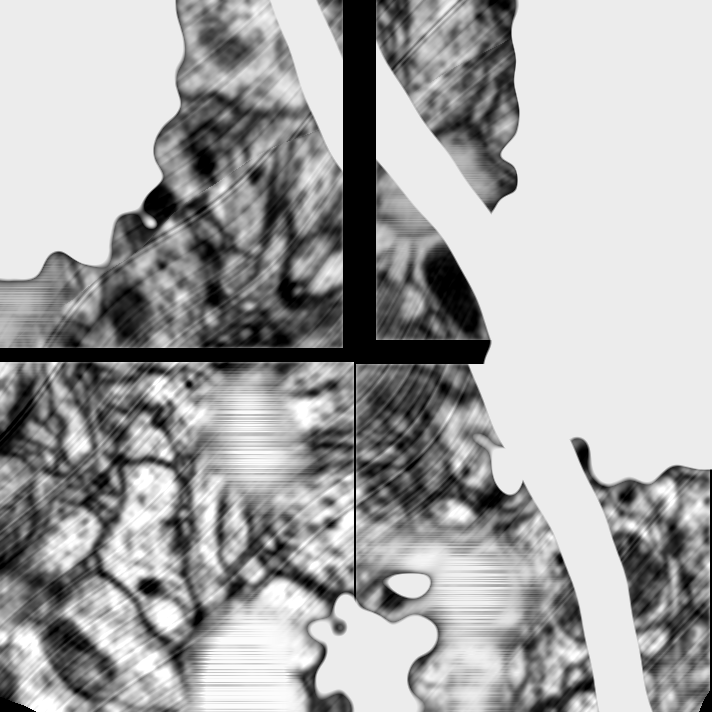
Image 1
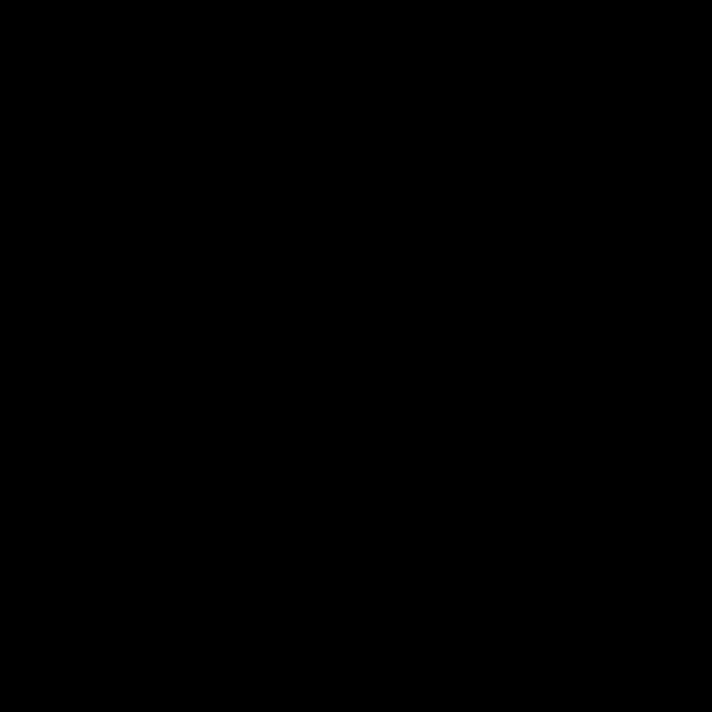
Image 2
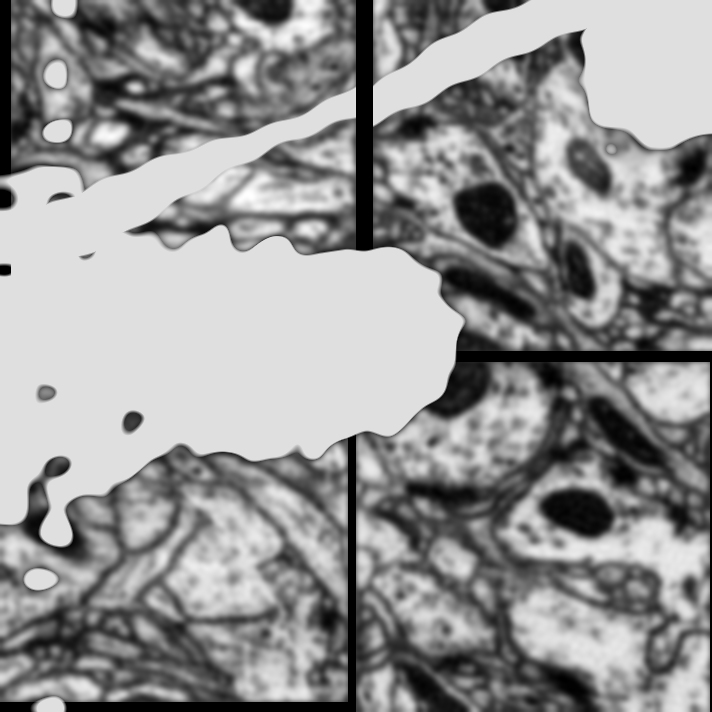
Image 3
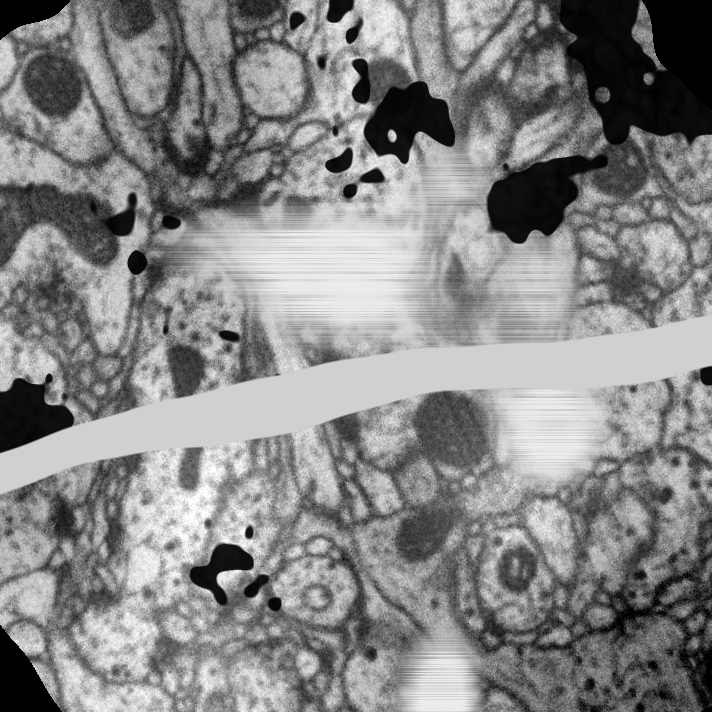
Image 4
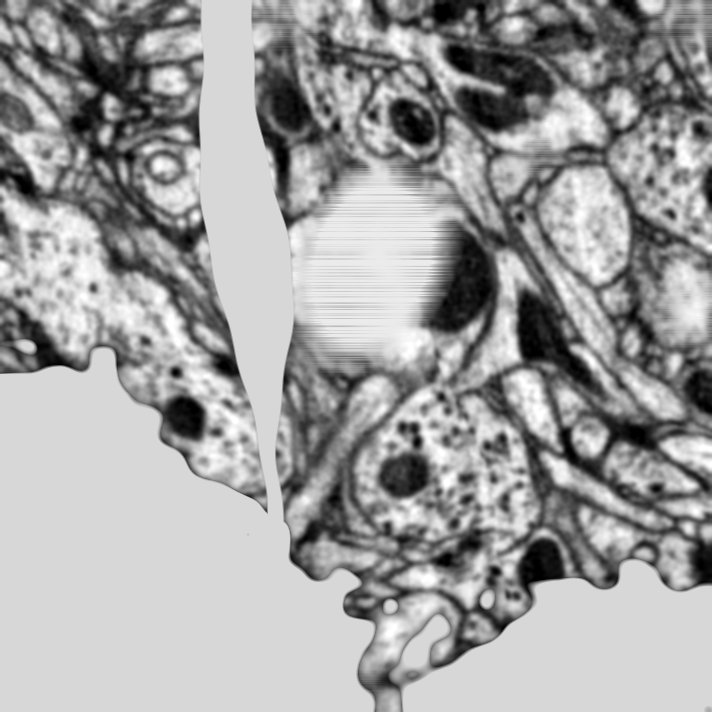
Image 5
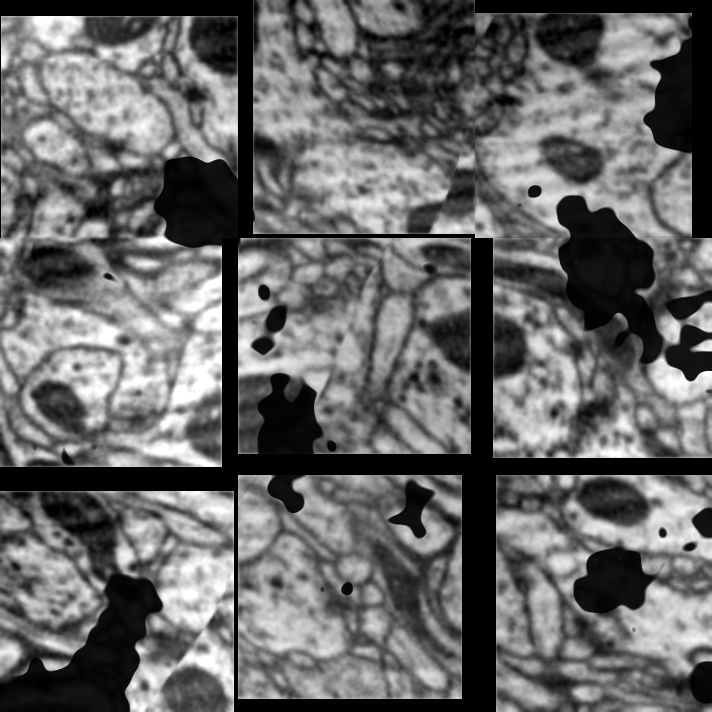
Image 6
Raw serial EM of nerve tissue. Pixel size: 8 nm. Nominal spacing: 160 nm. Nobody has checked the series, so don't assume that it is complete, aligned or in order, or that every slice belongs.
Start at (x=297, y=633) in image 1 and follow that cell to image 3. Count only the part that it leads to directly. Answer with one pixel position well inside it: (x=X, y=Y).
(x=676, y=380)

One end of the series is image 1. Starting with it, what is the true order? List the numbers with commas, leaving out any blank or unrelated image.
1, 4, 5, 6, 3

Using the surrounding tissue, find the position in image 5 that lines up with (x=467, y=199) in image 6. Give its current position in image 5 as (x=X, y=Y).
(x=219, y=441)

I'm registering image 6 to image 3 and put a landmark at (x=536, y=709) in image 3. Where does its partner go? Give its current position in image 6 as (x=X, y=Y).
(x=622, y=696)

